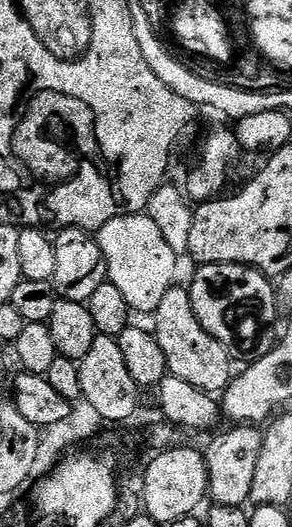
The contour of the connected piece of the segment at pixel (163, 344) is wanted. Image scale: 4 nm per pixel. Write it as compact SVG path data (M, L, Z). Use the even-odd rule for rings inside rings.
M175 285L164 293L164 301L152 312L152 330L156 341L160 341L160 349L164 349L164 361L168 361L168 372L180 377L180 381L188 381L188 385L196 385L196 389L211 393L225 392L230 386L231 352L196 317L196 309L192 309L192 297L185 286Z

